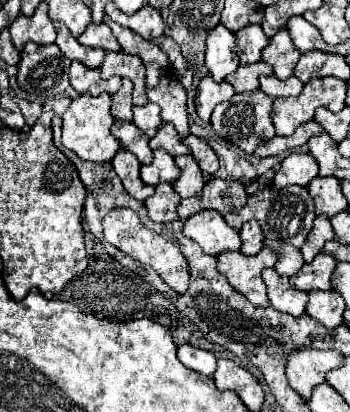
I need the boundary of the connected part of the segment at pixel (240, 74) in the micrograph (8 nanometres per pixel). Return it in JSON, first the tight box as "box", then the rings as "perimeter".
{"box":[226,61,272,93],"perimeter":[[[264,61],[252,63],[252,65],[240,65],[236,73],[230,73],[226,81],[236,89],[236,93],[244,91],[256,91],[258,89],[258,77],[260,75],[270,75],[272,67]]]}

